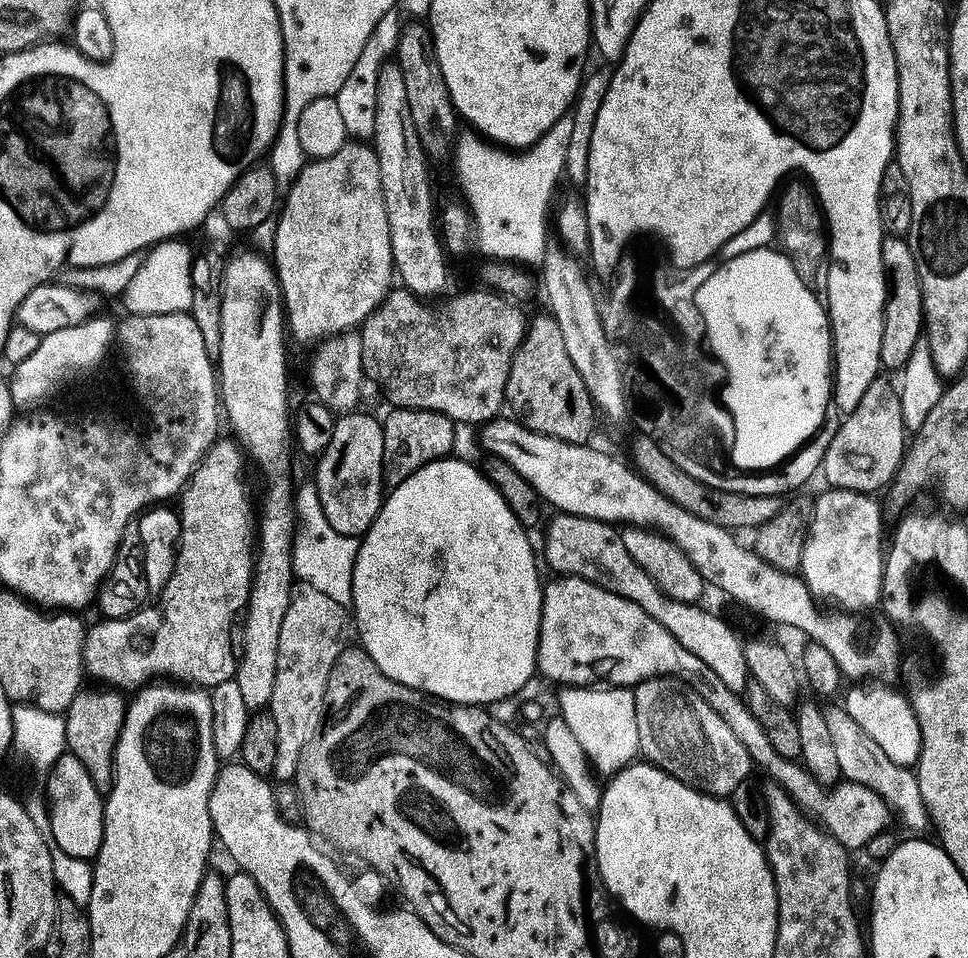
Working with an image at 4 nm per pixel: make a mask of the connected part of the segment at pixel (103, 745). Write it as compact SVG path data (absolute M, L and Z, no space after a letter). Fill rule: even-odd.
M116 690L88 691L80 691L66 713L68 752L82 762L99 789L108 790L111 789L112 775L116 769L116 747L124 729L126 700L123 700L120 697L123 695Z

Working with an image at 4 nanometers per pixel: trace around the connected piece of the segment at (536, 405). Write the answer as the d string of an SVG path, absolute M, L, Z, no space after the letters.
M552 315L531 317L528 333L512 360L510 388L520 395L524 412L528 415L527 427L533 432L567 444L588 446L593 443L598 409L587 392L582 376L570 360L562 331Z

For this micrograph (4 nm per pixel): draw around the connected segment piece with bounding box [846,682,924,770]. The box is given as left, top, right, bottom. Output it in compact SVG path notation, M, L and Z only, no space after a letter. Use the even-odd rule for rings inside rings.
M872 682L867 686L856 686L848 696L846 709L850 718L858 722L862 730L874 738L883 752L892 762L896 762L899 767L915 769L920 762L922 754L922 730L918 726L918 718L914 714L909 697L900 692L894 692L890 688L883 688L885 685L880 682Z

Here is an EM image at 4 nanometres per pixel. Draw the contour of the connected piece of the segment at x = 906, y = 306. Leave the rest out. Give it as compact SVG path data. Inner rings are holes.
M896 238L885 243L882 249L884 273L888 279L888 297L884 303L884 333L882 334L882 354L879 363L885 369L899 373L914 352L914 346L922 339L926 332L924 318L924 295L922 294L922 278L918 274L916 252L911 243Z

